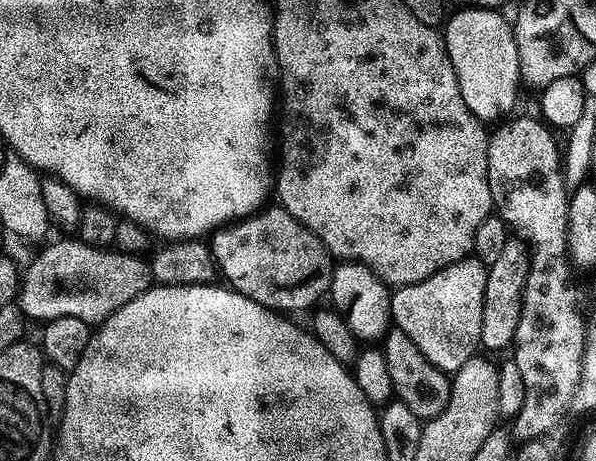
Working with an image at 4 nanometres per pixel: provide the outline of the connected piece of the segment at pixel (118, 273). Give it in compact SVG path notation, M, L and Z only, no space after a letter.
M79 238L48 244L26 268L24 265L19 285L19 307L30 321L83 318L83 322L96 326L151 287L149 266L141 256L96 248Z

